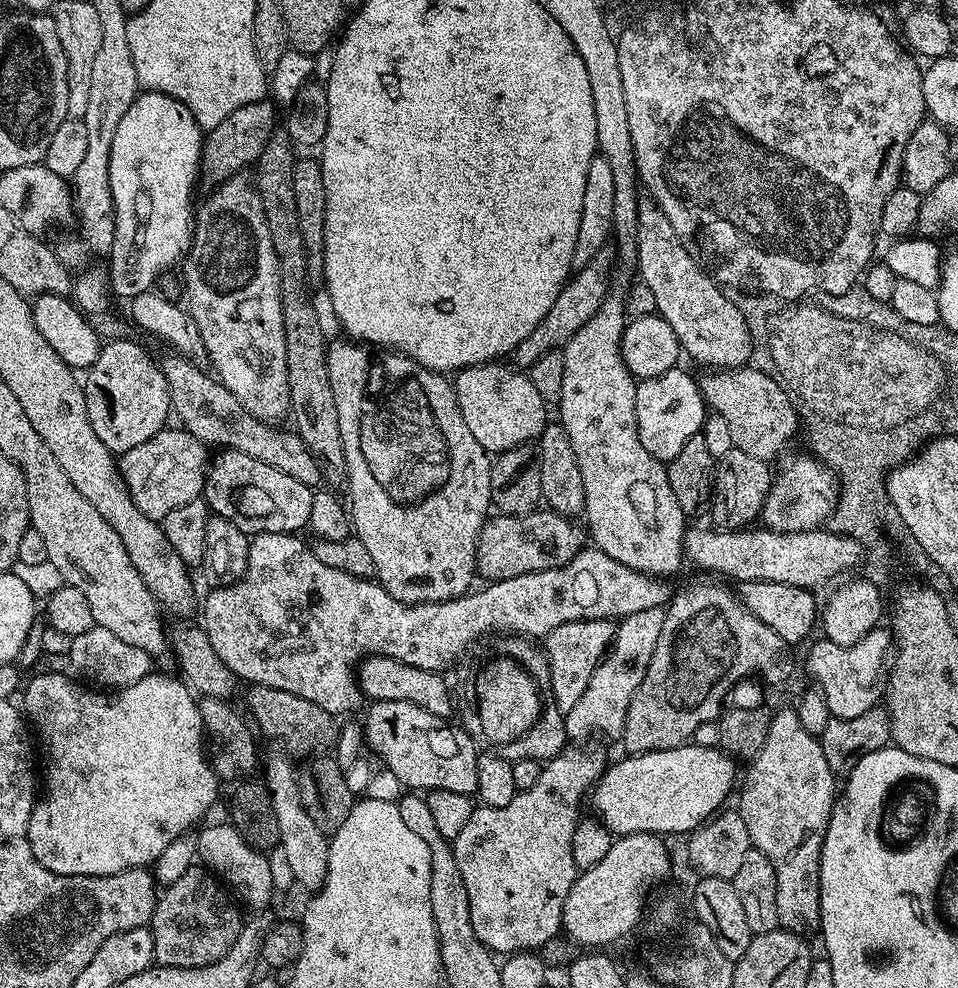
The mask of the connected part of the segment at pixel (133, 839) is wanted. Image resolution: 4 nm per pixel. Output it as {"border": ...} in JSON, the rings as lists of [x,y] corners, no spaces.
{"border":[[[44,670],[42,672],[41,676],[34,677],[29,684],[27,681],[22,688],[23,715],[30,721],[34,732],[34,727],[36,727],[37,733],[35,732],[35,735],[38,737],[39,747],[40,744],[44,747],[44,756],[48,759],[48,793],[45,796],[43,793],[37,799],[36,807],[30,814],[26,833],[28,844],[34,850],[38,862],[42,862],[42,866],[50,869],[54,874],[62,874],[63,876],[109,876],[110,874],[118,874],[127,868],[155,865],[158,854],[162,854],[162,850],[166,850],[166,846],[170,842],[174,842],[174,838],[191,833],[201,823],[199,820],[211,810],[212,803],[215,802],[216,795],[219,794],[220,787],[222,787],[221,781],[206,755],[206,733],[202,716],[199,713],[197,697],[183,679],[177,678],[175,675],[173,675],[174,677],[168,676],[172,674],[160,674],[164,676],[149,674],[140,681],[134,682],[133,685],[126,685],[115,694],[109,694],[104,690],[91,692],[90,689],[75,684],[70,678],[72,676],[63,671]]]}

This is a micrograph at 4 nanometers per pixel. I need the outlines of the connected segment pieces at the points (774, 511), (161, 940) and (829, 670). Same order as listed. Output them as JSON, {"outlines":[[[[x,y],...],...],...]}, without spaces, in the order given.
{"outlines":[[[[812,454],[792,460],[775,473],[764,503],[763,527],[773,532],[811,532],[819,529],[836,509],[838,481],[831,468]]],[[[193,866],[178,878],[178,882],[167,885],[159,893],[156,909],[152,915],[151,930],[154,938],[154,960],[157,965],[170,968],[203,968],[206,964],[218,962],[234,946],[240,937],[242,919],[240,912],[228,901],[229,893],[219,888],[217,877],[211,871]]],[[[877,626],[866,634],[866,638],[858,638],[854,646],[838,646],[838,642],[820,638],[809,650],[808,672],[816,679],[815,687],[825,696],[832,718],[858,718],[858,714],[866,714],[866,710],[881,703],[893,644],[891,631],[887,627]]]]}

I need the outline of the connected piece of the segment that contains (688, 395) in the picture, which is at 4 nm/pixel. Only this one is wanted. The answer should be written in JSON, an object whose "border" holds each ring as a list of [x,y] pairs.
{"border":[[[677,366],[666,370],[664,374],[641,380],[636,385],[636,429],[638,438],[646,450],[661,462],[678,458],[682,454],[682,446],[690,442],[690,438],[701,435],[706,417],[704,396],[700,393],[697,377],[683,372]]]}

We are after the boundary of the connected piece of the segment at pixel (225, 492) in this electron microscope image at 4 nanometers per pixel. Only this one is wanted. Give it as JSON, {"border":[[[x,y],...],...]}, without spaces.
{"border":[[[233,448],[217,451],[211,457],[204,473],[202,499],[215,515],[234,522],[238,530],[255,534],[257,532],[287,532],[296,534],[308,528],[310,502],[313,489],[298,478],[262,462],[250,458]]]}

